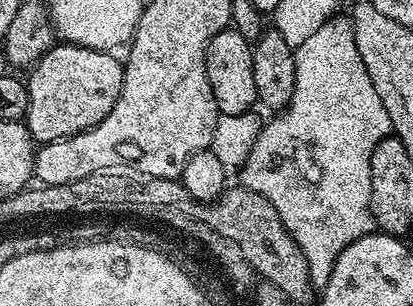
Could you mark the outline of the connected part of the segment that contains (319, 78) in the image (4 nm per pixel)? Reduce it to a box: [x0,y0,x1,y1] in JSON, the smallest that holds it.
[240,16,391,288]

